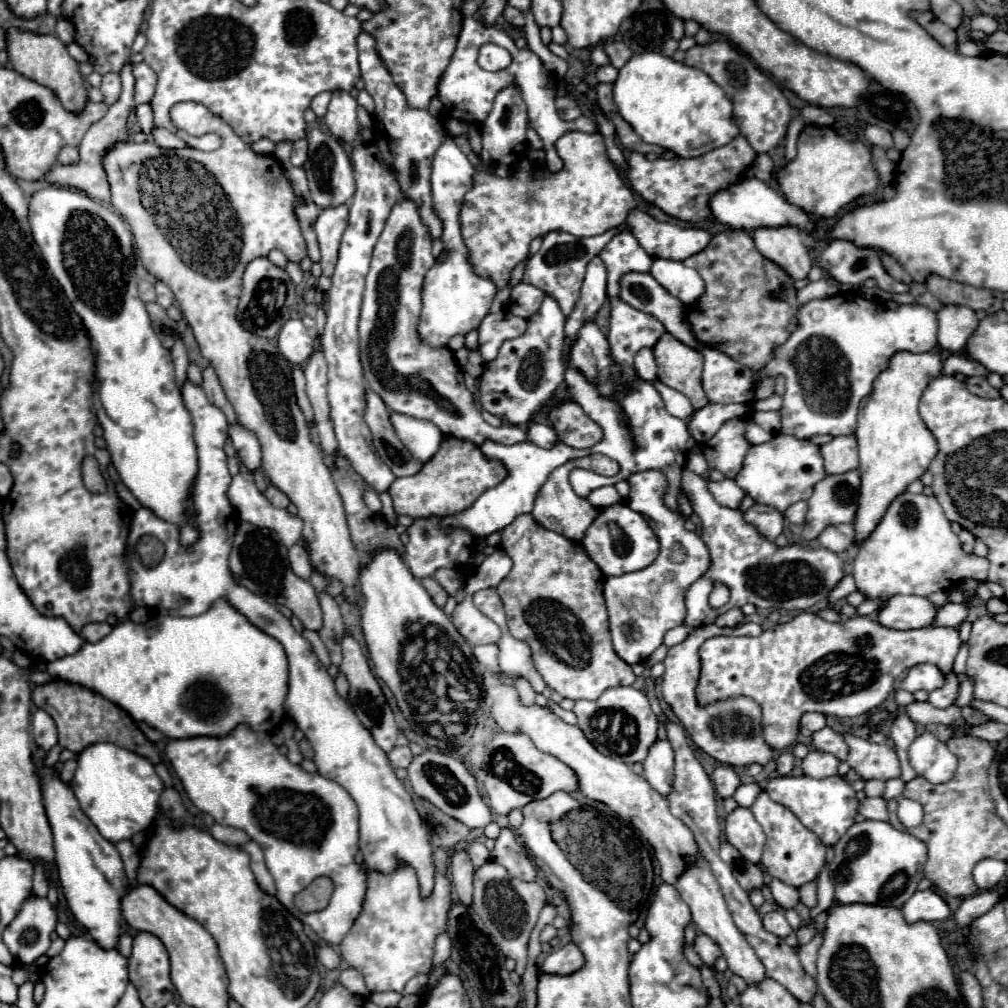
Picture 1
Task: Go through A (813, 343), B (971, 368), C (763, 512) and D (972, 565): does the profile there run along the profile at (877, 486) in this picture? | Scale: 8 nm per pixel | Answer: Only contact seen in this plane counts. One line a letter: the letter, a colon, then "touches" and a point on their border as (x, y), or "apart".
A: touches (881, 371)
B: touches (942, 365)
C: apart
D: touches (882, 516)

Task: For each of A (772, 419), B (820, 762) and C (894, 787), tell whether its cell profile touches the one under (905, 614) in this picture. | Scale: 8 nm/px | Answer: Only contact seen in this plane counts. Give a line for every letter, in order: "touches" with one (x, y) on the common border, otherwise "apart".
A: apart
B: apart
C: apart

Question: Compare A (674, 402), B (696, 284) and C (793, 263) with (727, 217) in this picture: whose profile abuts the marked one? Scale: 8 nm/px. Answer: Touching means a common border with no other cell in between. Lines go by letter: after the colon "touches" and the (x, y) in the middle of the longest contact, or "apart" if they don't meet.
A: apart
B: apart
C: touches (780, 226)

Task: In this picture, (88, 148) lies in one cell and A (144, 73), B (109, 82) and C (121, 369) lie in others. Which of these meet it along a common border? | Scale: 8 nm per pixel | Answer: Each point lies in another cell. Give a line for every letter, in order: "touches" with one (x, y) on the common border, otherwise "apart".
A: touches (134, 83)
B: touches (120, 90)
C: touches (80, 190)

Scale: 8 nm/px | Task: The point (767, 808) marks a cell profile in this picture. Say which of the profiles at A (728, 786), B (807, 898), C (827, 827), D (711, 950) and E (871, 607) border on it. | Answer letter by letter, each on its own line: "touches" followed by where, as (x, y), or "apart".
A: apart
B: touches (807, 882)
C: touches (795, 816)
D: apart
E: apart

